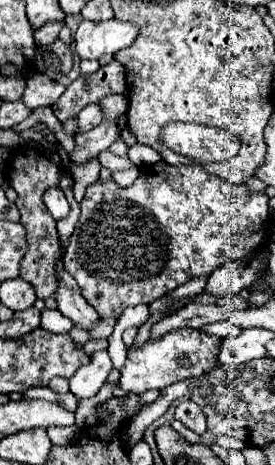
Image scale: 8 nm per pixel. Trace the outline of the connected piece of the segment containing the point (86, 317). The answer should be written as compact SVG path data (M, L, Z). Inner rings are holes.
M62 247L62 253L58 257L58 265L56 265L56 277L58 277L58 289L56 289L56 303L58 303L58 311L72 319L76 327L82 327L82 329L90 329L96 319L98 319L98 313L82 299L80 295L80 289L78 289L78 283L74 281L74 277L70 277L70 273L64 271L64 265L62 265L62 255L64 255L64 247Z

